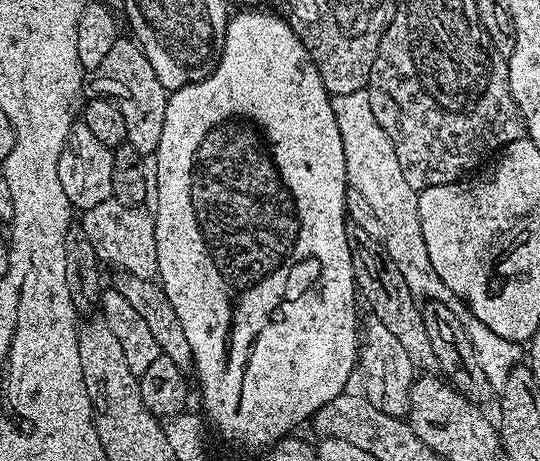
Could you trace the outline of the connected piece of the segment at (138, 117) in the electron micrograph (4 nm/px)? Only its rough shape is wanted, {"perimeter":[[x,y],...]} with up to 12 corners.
{"perimeter":[[131,38],[90,73],[92,97],[125,114],[126,143],[159,149],[168,89]]}

